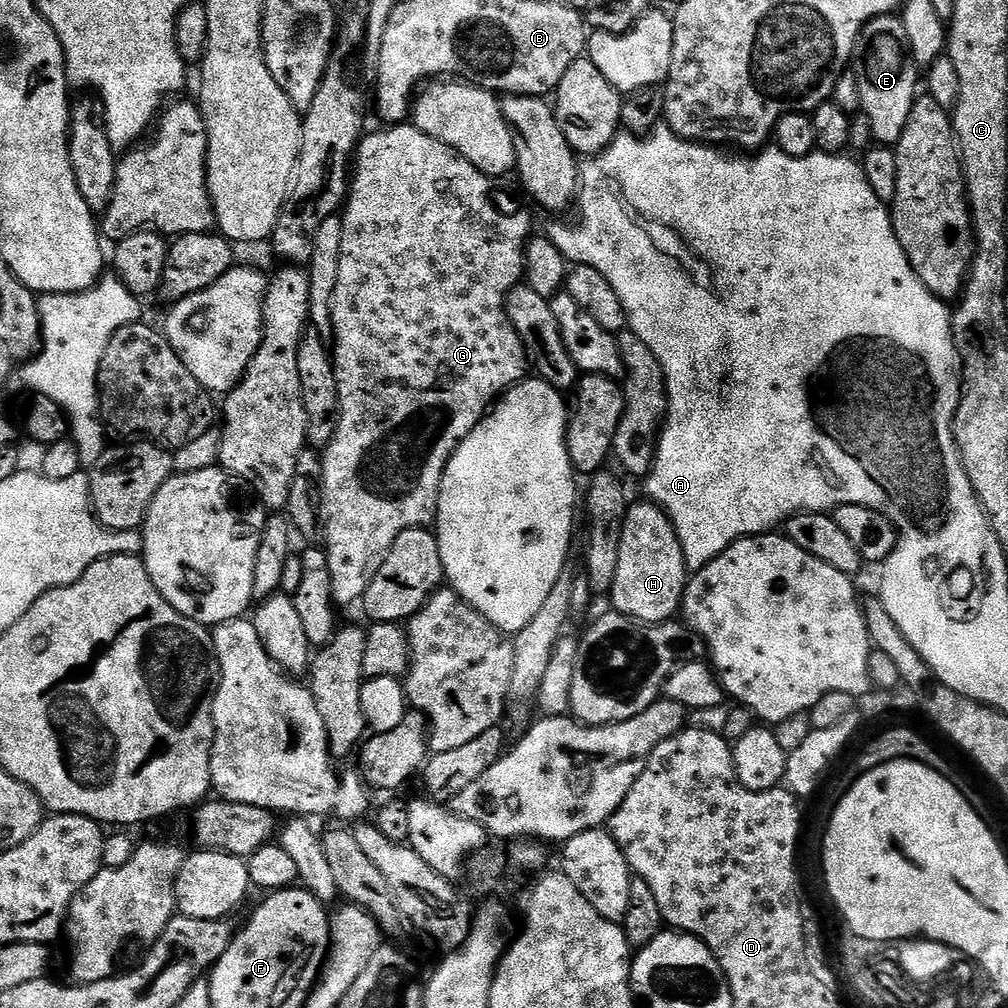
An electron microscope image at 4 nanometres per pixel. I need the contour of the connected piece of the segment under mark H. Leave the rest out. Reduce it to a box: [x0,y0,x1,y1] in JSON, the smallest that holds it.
[610,503,690,624]

